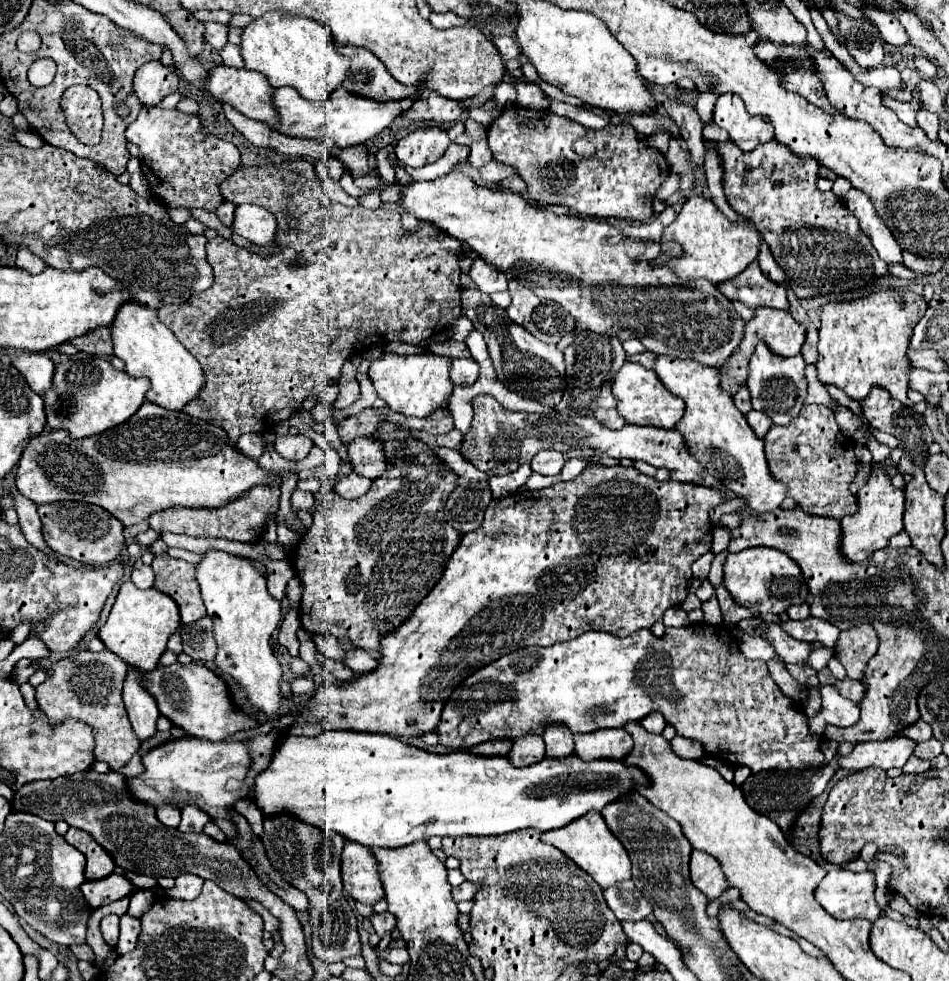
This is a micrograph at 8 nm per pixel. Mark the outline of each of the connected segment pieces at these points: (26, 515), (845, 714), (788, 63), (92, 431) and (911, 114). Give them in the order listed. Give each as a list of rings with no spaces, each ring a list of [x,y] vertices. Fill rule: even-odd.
[[[13,491],[13,499],[15,499],[15,511],[19,515],[19,525],[23,529],[23,535],[25,539],[35,545],[39,551],[43,551],[47,557],[55,557],[55,553],[49,549],[49,545],[45,543],[43,539],[43,533],[41,533],[41,521],[39,521],[39,515],[37,515],[37,505],[29,499],[25,499],[21,493]]]
[[[821,685],[823,695],[823,707],[817,717],[809,719],[809,727],[813,733],[823,733],[825,725],[837,725],[837,727],[851,727],[859,721],[859,705],[853,701],[847,701],[835,689],[829,689],[827,685]]]
[[[759,41],[759,43],[755,43],[755,55],[759,55],[759,59],[765,59],[765,61],[773,61],[773,59],[781,61],[777,65],[787,71],[783,85],[787,85],[789,91],[799,93],[801,97],[805,97],[807,101],[811,101],[813,105],[817,105],[823,111],[837,113],[831,107],[831,103],[825,99],[825,91],[823,91],[819,79],[811,73],[811,65],[807,65],[809,59],[807,59],[807,55],[803,55],[803,49],[773,45],[769,41]]]
[[[87,357],[87,359],[69,359],[55,365],[53,385],[45,401],[47,425],[51,429],[65,429],[73,439],[91,437],[127,421],[145,401],[149,389],[149,379],[135,379],[125,371],[117,371],[107,359]]]
[[[883,97],[883,105],[885,107],[891,107],[897,115],[899,115],[899,119],[901,121],[905,121],[909,127],[917,127],[917,119],[915,119],[915,115],[917,115],[917,111],[919,111],[919,101],[909,101],[909,103],[899,103],[899,101],[895,101],[895,99],[889,99],[889,97]]]

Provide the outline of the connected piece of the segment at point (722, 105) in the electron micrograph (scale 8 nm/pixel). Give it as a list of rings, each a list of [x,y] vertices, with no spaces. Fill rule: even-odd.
[[[719,95],[713,121],[723,127],[741,151],[753,151],[759,143],[773,139],[773,127],[765,117],[751,117],[739,95]]]

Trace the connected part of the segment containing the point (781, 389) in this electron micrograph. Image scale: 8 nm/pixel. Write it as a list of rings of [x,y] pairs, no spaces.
[[[757,343],[755,353],[749,359],[749,377],[747,387],[751,393],[753,409],[767,413],[775,425],[787,425],[793,417],[803,409],[803,399],[807,395],[807,379],[805,379],[805,361],[801,355],[781,357],[775,355],[767,343]]]

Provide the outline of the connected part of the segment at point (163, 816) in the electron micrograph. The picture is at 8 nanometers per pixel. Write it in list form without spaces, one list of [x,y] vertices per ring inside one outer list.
[[[163,803],[157,807],[157,819],[167,827],[177,827],[181,821],[181,811],[171,807],[169,803]]]

